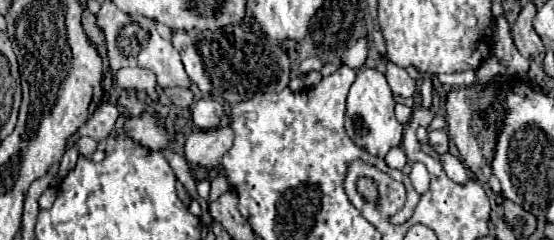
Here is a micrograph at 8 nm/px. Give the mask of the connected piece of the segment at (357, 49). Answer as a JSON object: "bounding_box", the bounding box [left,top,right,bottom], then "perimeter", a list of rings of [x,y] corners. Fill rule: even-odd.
{"bounding_box":[342,38,368,70],"perimeter":[[[362,38],[362,40],[358,40],[352,48],[348,48],[348,50],[342,54],[342,62],[344,62],[346,66],[358,70],[358,68],[364,64],[366,56],[368,56],[368,44],[366,44],[366,40]]]}

